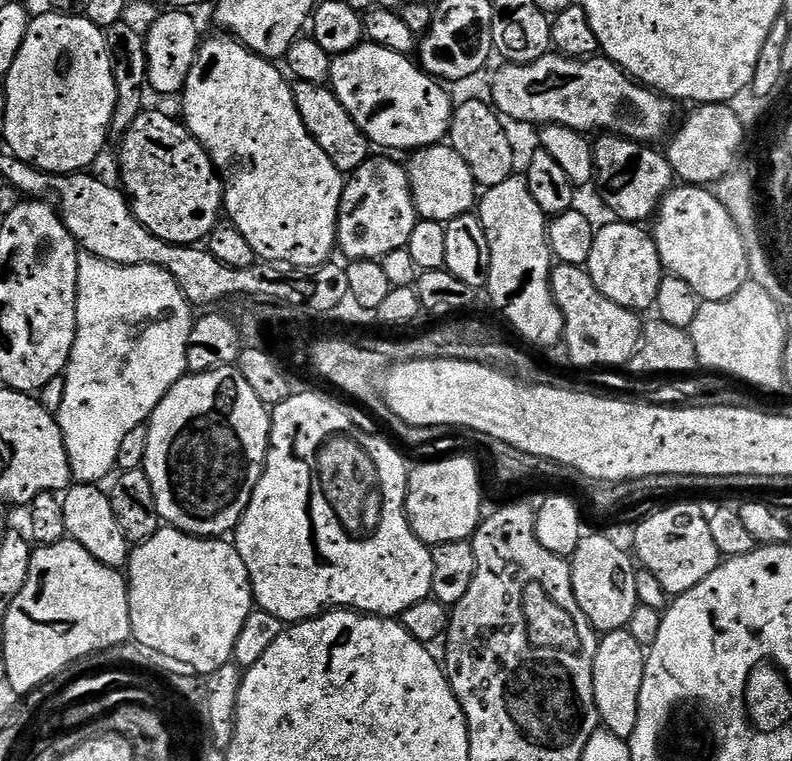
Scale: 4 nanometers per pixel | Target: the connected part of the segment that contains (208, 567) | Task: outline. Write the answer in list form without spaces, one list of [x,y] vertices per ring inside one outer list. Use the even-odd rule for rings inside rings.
[[[161,526],[150,539],[131,549],[126,565],[126,579],[128,581],[128,601],[130,602],[130,622],[132,623],[132,640],[142,646],[150,646],[150,650],[158,650],[166,659],[172,661],[173,665],[185,664],[193,673],[207,678],[214,670],[226,666],[232,660],[234,654],[234,642],[238,642],[238,634],[242,626],[246,626],[246,618],[254,610],[252,599],[252,583],[248,577],[246,566],[238,554],[235,543],[224,538],[201,538],[189,536],[186,532],[180,532],[171,526]]]

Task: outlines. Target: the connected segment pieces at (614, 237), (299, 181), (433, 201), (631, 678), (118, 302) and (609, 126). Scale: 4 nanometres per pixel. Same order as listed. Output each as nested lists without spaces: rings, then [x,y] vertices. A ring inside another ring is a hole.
[[[611,222],[601,227],[594,238],[594,250],[590,250],[590,258],[586,265],[594,286],[610,302],[618,302],[618,306],[641,310],[651,309],[656,303],[658,286],[662,279],[660,255],[656,249],[656,241],[651,235],[643,232],[636,222]]]
[[[227,34],[219,35],[214,37],[213,40],[205,39],[200,45],[200,53],[196,56],[194,66],[190,70],[190,78],[186,78],[186,86],[182,93],[182,101],[184,100],[182,120],[188,129],[188,133],[208,151],[212,165],[216,167],[221,180],[224,181],[223,211],[226,213],[227,219],[228,216],[232,219],[229,220],[231,227],[237,228],[242,234],[242,238],[246,238],[246,242],[250,242],[250,246],[254,246],[257,257],[261,261],[270,264],[289,264],[295,268],[317,268],[329,263],[333,259],[332,251],[335,253],[338,248],[336,227],[338,226],[340,203],[346,183],[345,173],[339,172],[334,166],[334,162],[326,154],[326,150],[322,150],[322,146],[318,146],[318,142],[314,142],[310,130],[306,130],[306,122],[302,122],[302,114],[298,114],[298,106],[294,102],[289,77],[283,71],[280,73],[273,61],[267,60],[265,56],[259,56],[257,52],[251,52],[239,40]]]
[[[441,142],[411,153],[406,167],[412,197],[416,203],[416,214],[421,220],[433,220],[447,225],[448,221],[467,216],[477,207],[478,185],[470,166],[447,143]]]
[[[606,632],[599,637],[594,654],[594,702],[603,731],[628,741],[638,726],[638,694],[642,694],[646,649],[638,646],[634,634]]]
[[[81,255],[78,266],[78,290],[76,291],[76,337],[68,359],[68,367],[62,373],[66,382],[66,394],[62,398],[62,410],[58,414],[60,429],[66,442],[66,454],[70,458],[73,481],[81,484],[100,484],[108,475],[111,477],[117,471],[118,450],[121,449],[126,436],[132,430],[138,430],[147,425],[158,402],[162,402],[164,395],[186,375],[188,372],[188,343],[194,323],[192,312],[194,313],[193,305],[189,304],[187,298],[182,294],[178,282],[174,282],[174,278],[170,278],[170,274],[166,274],[166,270],[162,270],[158,266],[111,264],[97,256]]]
[[[559,54],[543,56],[533,64],[504,66],[492,80],[490,100],[509,121],[535,126],[561,124],[576,132],[625,136],[649,146],[673,131],[672,119],[678,108],[677,101],[645,88],[607,58],[572,60]]]

